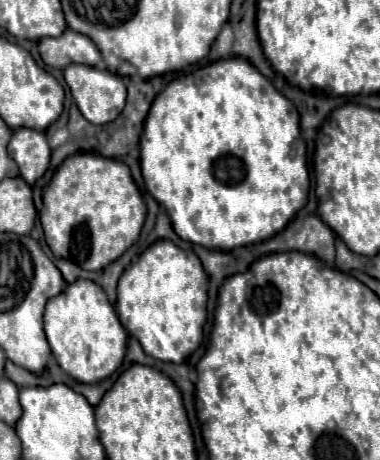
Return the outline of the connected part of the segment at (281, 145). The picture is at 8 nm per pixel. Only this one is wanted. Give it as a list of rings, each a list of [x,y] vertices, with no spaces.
[[[245,58],[217,60],[167,84],[167,88],[155,98],[149,116],[145,120],[145,130],[141,136],[141,172],[149,194],[165,208],[165,212],[173,222],[175,232],[183,240],[201,244],[209,250],[223,250],[223,252],[229,252],[237,246],[263,242],[279,234],[295,218],[295,214],[307,204],[307,194],[309,194],[309,172],[305,162],[305,140],[301,138],[301,130],[299,130],[299,112],[295,104],[289,98],[285,98],[281,92],[277,92],[275,86]]]

